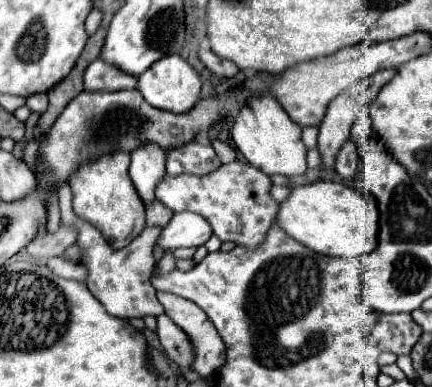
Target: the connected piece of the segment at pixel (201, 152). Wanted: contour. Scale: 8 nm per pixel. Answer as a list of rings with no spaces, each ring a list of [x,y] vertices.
[[[187,143],[183,147],[167,151],[167,175],[177,177],[183,173],[189,175],[207,175],[221,165],[215,149],[203,143]]]

